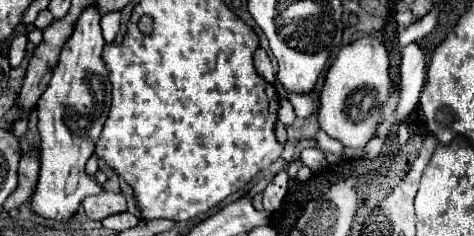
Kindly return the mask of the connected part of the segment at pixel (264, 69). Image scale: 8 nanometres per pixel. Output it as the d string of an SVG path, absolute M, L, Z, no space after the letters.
M257 49L255 51L255 67L257 67L257 73L261 77L265 77L269 83L275 83L275 73L273 73L273 63L271 63L271 57L267 55L265 49Z

